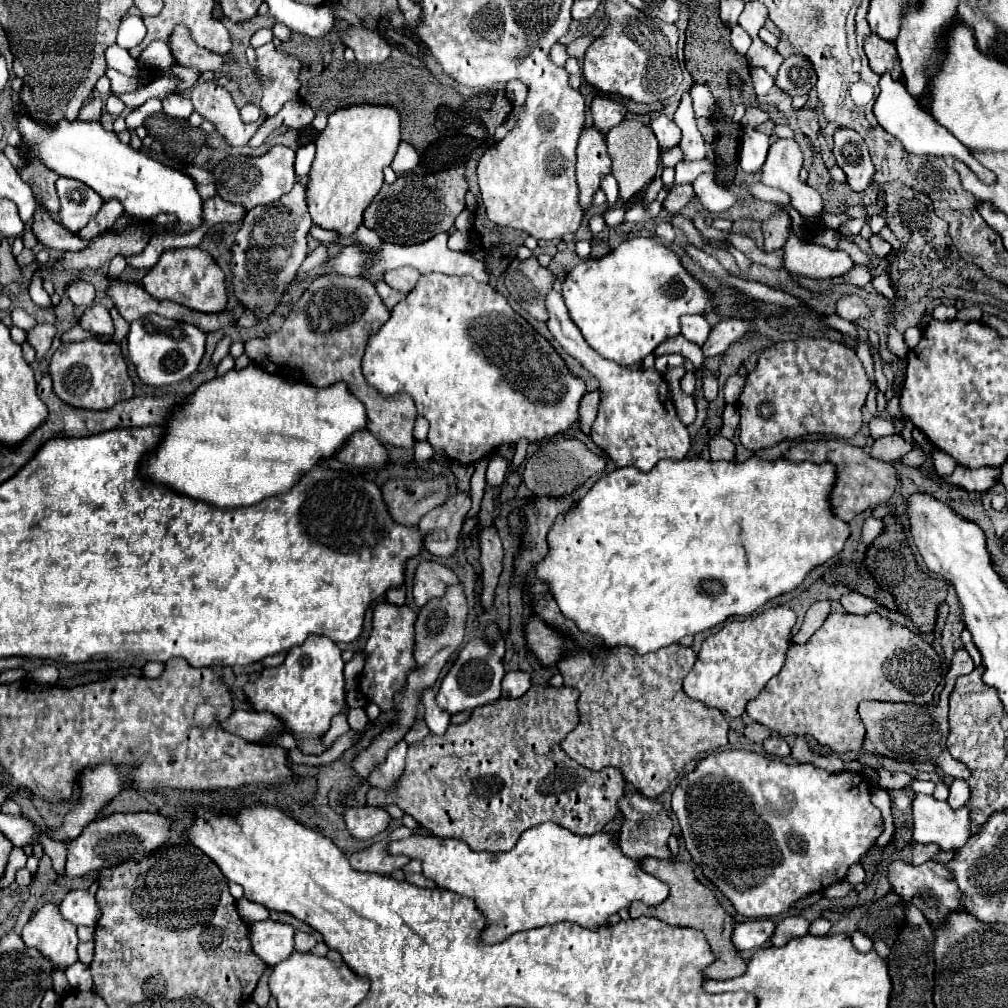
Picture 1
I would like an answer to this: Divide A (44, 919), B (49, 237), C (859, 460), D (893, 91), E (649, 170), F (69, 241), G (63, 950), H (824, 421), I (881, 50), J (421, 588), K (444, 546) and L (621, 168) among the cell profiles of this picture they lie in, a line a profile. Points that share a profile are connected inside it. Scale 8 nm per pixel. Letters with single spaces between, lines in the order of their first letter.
A G
B F
C
D
E L
H
I
J
K

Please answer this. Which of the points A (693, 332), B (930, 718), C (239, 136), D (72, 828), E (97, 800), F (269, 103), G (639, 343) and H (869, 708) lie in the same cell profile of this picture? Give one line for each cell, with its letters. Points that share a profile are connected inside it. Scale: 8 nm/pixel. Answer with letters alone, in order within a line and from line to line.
A
B H
C
D E
F
G

